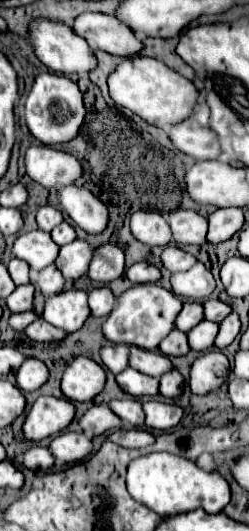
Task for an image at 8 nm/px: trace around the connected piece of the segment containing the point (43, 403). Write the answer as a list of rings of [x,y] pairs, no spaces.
[[[37,397],[23,423],[25,439],[41,441],[59,433],[71,423],[73,415],[75,407],[71,401],[57,397]]]

